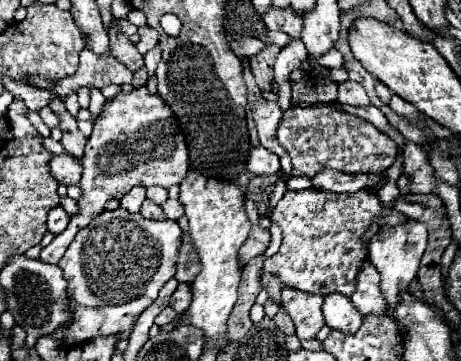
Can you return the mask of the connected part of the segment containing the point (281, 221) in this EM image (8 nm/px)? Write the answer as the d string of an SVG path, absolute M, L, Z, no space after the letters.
M306 188L298 192L288 190L272 214L272 220L282 228L282 234L284 234L282 246L272 258L264 262L262 272L272 272L280 276L282 286L296 286L298 290L304 290L310 294L328 296L332 292L340 292L340 294L352 296L352 290L356 288L356 276L360 272L360 264L366 260L366 250L368 250L368 242L364 242L362 236L366 228L372 224L372 218L380 214L384 214L382 228L398 226L406 218L398 210L382 208L376 194L332 194L316 188Z

